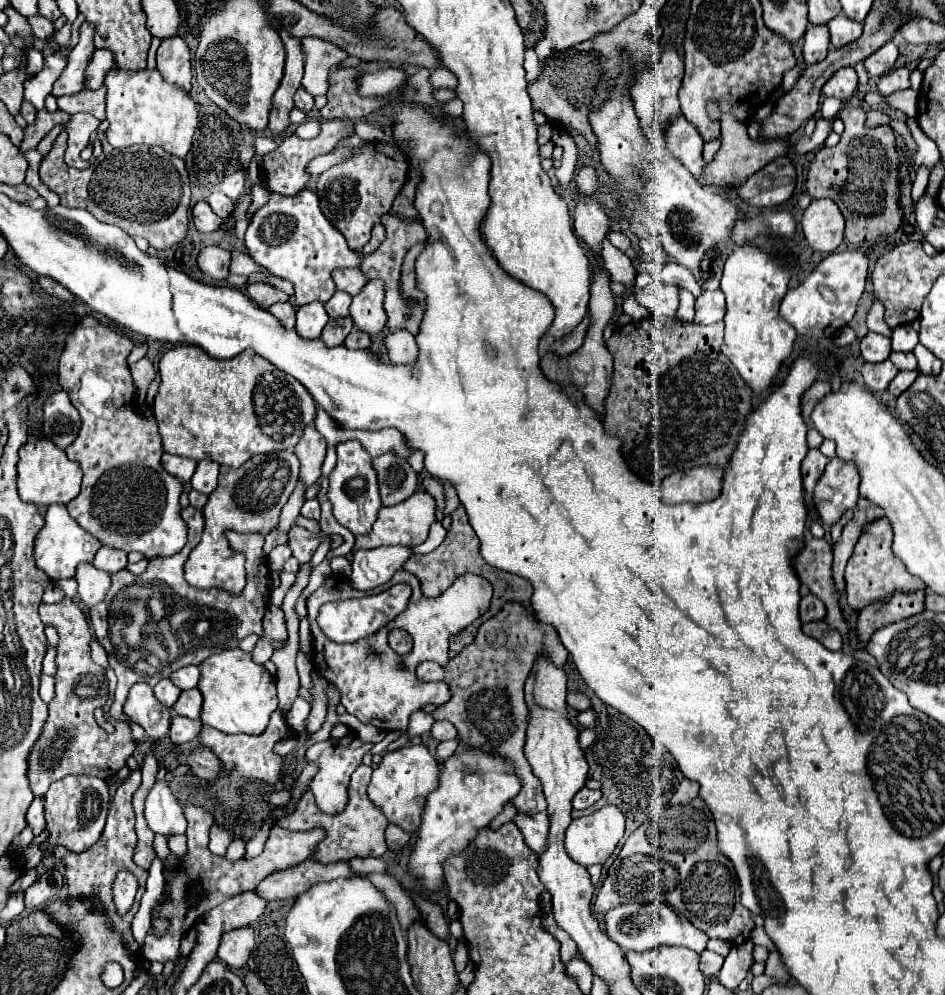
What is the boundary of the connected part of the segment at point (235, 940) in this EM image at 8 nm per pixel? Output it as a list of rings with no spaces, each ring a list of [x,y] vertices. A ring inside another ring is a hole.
[[[243,926],[223,934],[217,956],[229,968],[241,968],[247,964],[253,948],[255,948],[255,932],[251,926]]]

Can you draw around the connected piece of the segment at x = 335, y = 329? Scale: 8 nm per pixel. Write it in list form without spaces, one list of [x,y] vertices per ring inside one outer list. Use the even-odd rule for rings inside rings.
[[[335,318],[335,320],[329,320],[327,326],[323,328],[323,334],[321,334],[321,340],[327,344],[327,346],[341,346],[347,338],[347,334],[351,332],[353,328],[353,322],[351,318]]]

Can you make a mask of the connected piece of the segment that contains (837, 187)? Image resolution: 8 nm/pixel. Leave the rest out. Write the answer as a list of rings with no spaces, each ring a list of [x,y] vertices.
[[[845,106],[839,112],[839,118],[845,124],[845,130],[841,134],[841,142],[833,148],[821,148],[809,168],[807,174],[807,192],[811,198],[829,198],[833,200],[841,214],[845,216],[847,228],[845,228],[845,238],[847,242],[859,246],[863,242],[871,242],[879,236],[889,236],[893,234],[901,222],[903,222],[903,210],[899,206],[899,174],[897,168],[901,164],[901,158],[897,154],[897,142],[891,126],[879,126],[873,130],[865,128],[865,110],[861,106]]]

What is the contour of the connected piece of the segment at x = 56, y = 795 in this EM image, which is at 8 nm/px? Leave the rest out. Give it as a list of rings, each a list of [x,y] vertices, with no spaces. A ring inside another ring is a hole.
[[[65,776],[53,782],[45,794],[45,818],[49,830],[49,846],[67,846],[73,852],[89,850],[105,828],[109,812],[109,786],[95,776]]]

